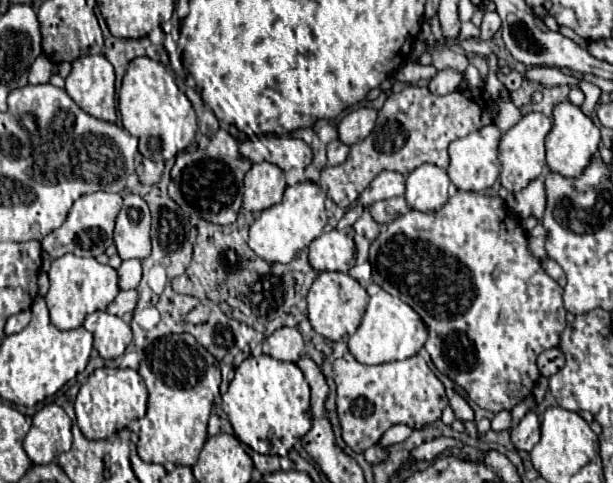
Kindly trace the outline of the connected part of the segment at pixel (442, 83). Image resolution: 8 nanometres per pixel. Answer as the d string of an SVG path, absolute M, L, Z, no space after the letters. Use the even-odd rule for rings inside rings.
M440 69L432 79L430 79L430 91L436 95L446 95L450 91L456 91L464 83L464 75L456 69Z

